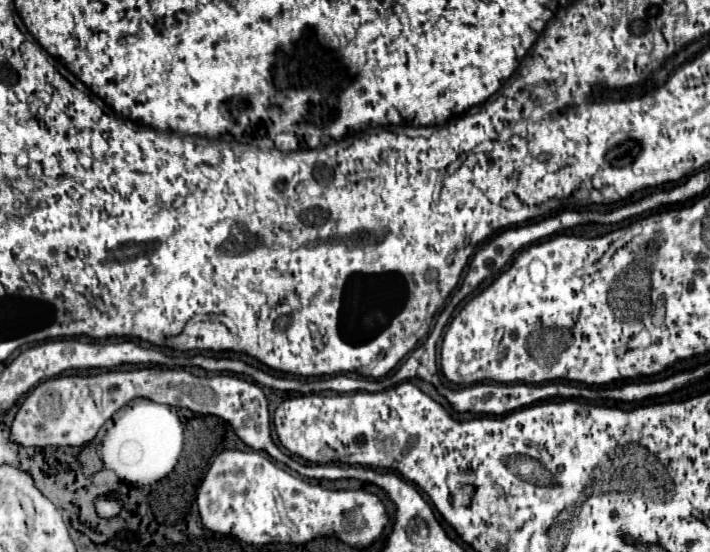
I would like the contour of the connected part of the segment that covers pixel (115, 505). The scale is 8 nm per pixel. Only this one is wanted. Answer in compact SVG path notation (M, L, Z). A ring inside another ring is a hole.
M113 495L113 499L99 497L99 499L97 499L97 503L95 503L95 507L97 507L97 513L99 513L101 517L113 517L113 515L117 515L117 513L119 513L121 503L119 503L119 499L117 499L115 495Z

